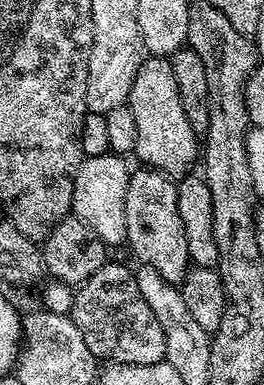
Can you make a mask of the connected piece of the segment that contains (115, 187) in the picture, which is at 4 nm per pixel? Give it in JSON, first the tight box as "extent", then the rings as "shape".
{"extent":[73,153,130,247],"shape":[[[113,153],[83,158],[74,180],[73,216],[88,223],[108,247],[121,246],[126,240],[124,206],[130,167],[127,167],[125,161],[121,154]]]}

